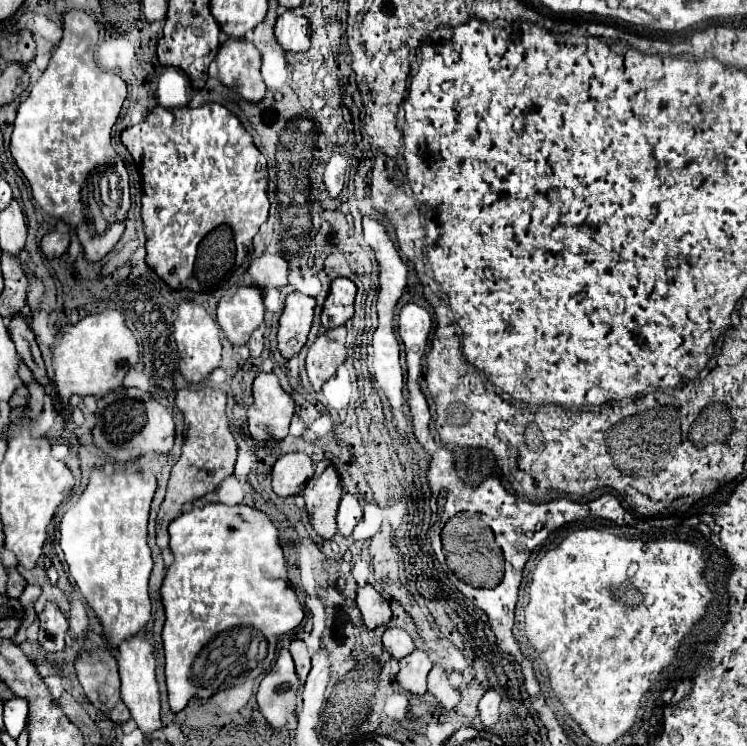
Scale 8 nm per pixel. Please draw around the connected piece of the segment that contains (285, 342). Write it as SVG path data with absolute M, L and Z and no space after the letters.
M290 292L286 296L278 328L278 348L284 358L292 358L306 344L306 336L312 328L314 304L316 300L302 292Z

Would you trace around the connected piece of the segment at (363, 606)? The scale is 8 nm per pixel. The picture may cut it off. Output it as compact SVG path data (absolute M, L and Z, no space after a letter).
M372 584L358 588L356 606L360 608L362 620L368 628L376 628L380 624L386 624L392 618L390 602Z

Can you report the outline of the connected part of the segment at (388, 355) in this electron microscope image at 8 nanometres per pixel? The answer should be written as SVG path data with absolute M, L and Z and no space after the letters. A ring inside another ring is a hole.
M376 328L373 334L374 338L372 336L371 343L374 342L374 352L370 343L371 352L368 360L370 360L370 371L374 384L386 396L386 400L390 402L394 410L402 410L404 408L404 396L402 396L404 380L402 380L402 370L398 362L400 354L396 348L394 328ZM388 342L392 346L386 346Z

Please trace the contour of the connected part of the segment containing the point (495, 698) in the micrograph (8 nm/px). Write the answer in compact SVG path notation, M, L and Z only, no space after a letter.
M490 688L490 690L482 696L482 700L480 700L480 704L478 704L478 710L480 710L480 720L482 720L482 724L484 724L486 728L490 728L490 726L498 720L498 706L500 706L500 702L502 702L502 696L500 696L500 692L494 690L494 688Z

